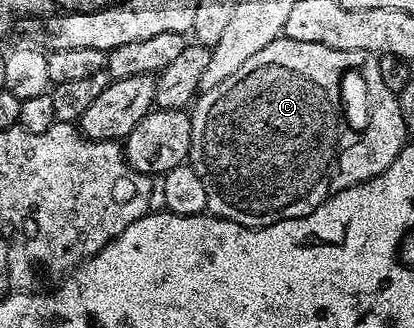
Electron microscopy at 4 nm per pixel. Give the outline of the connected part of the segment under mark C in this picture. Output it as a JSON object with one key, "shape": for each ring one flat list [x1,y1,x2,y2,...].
{"shape":[[284,38,277,39,259,50,257,54,248,58,243,66,229,78,224,78,223,82,215,89,201,92,196,97,191,108,191,150,187,163,193,167,195,174,203,178,203,190,207,190,207,209,212,215,220,220,230,220,237,225,248,228,269,229,275,222,283,222,291,218,303,218,311,214,330,195,330,189,326,188,324,181,328,180,325,175,329,157,336,156,339,152,339,144,317,144,317,136,321,134,339,134,335,130,321,130,321,124,317,120,343,120,343,112,309,112,309,96,311,96,311,80,315,80,315,74,321,74,321,58,335,58,347,54,347,50,335,50,331,46,323,46,319,42,295,42]]}

